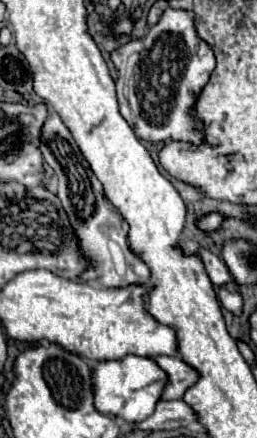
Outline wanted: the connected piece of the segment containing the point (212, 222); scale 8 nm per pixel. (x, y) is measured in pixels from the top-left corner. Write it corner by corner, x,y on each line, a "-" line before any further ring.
209,212
209,214
203,214
201,218
197,218
197,228
201,230
201,232
215,232
215,230
219,230
221,228
221,224
223,224
223,214
219,214
219,212

